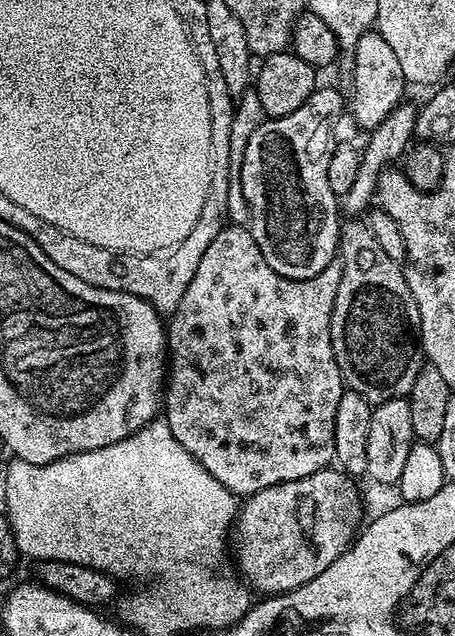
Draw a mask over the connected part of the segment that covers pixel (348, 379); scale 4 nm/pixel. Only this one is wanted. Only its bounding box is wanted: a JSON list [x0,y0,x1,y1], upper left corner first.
[330,218,422,406]

